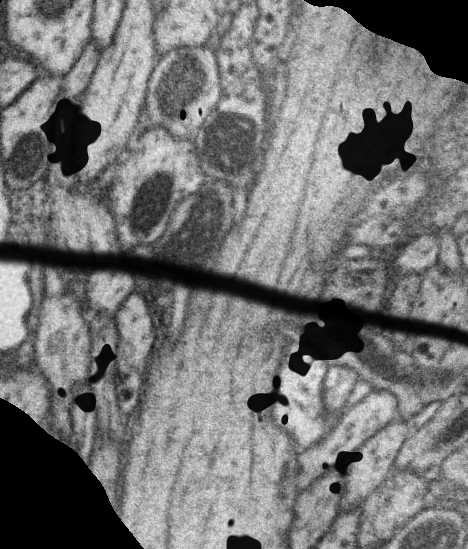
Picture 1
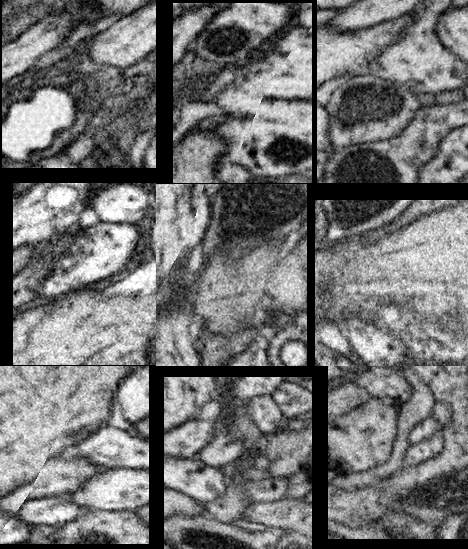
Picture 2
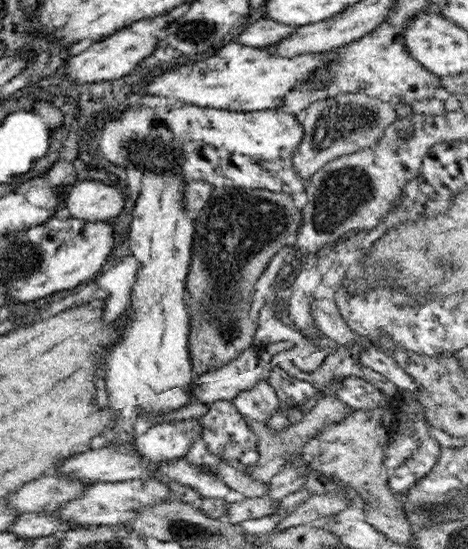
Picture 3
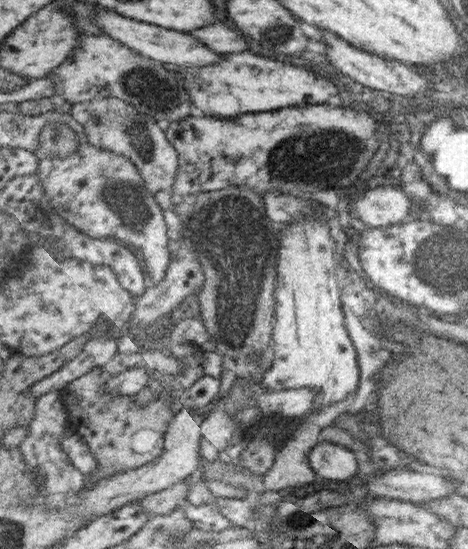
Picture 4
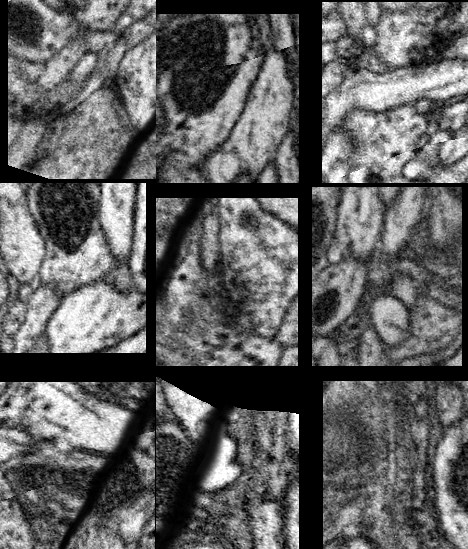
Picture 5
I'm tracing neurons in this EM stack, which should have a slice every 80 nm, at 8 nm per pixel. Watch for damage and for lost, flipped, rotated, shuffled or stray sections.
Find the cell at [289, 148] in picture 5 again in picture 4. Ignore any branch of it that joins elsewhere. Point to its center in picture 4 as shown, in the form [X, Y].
[219, 37]

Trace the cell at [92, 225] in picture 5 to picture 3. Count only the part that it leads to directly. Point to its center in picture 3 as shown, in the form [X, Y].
[378, 66]

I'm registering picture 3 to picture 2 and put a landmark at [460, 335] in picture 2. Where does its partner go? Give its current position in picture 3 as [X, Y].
[462, 323]

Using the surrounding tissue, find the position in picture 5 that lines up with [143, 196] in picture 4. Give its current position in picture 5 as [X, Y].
[263, 212]

